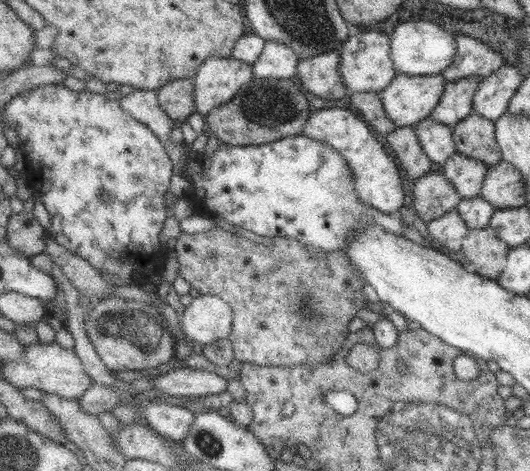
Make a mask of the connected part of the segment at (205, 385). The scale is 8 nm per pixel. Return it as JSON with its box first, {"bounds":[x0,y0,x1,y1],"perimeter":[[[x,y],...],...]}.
{"bounds":[154,368,228,399],"perimeter":[[[190,368],[171,369],[154,379],[154,388],[165,395],[175,397],[195,396],[197,399],[207,395],[219,394],[226,391],[228,379],[216,372]]]}

